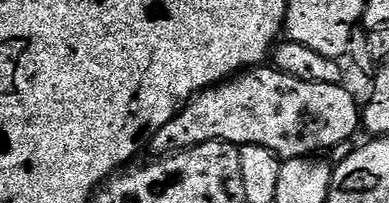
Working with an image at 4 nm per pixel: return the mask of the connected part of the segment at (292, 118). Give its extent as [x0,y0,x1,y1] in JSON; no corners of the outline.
[150,66,361,161]

